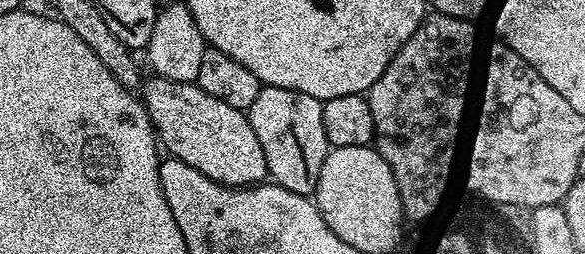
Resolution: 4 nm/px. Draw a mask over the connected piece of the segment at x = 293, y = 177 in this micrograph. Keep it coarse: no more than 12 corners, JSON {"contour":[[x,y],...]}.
{"contour":[[260,86],[245,114],[270,182],[312,194],[323,103]]}

